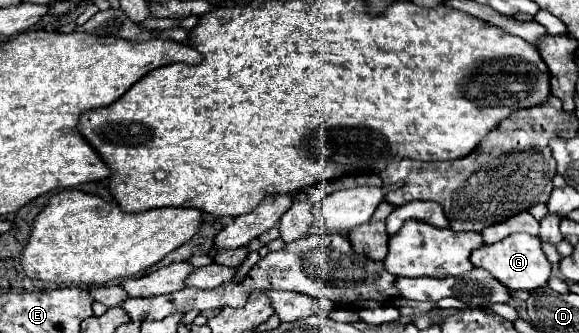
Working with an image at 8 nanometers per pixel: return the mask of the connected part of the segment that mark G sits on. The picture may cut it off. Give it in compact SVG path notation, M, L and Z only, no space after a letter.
M511 234L501 242L495 242L491 246L481 246L479 250L473 250L471 262L475 268L483 268L491 272L501 284L507 284L511 290L535 290L547 284L551 276L551 264L545 258L545 252L541 248L541 240L531 234Z

